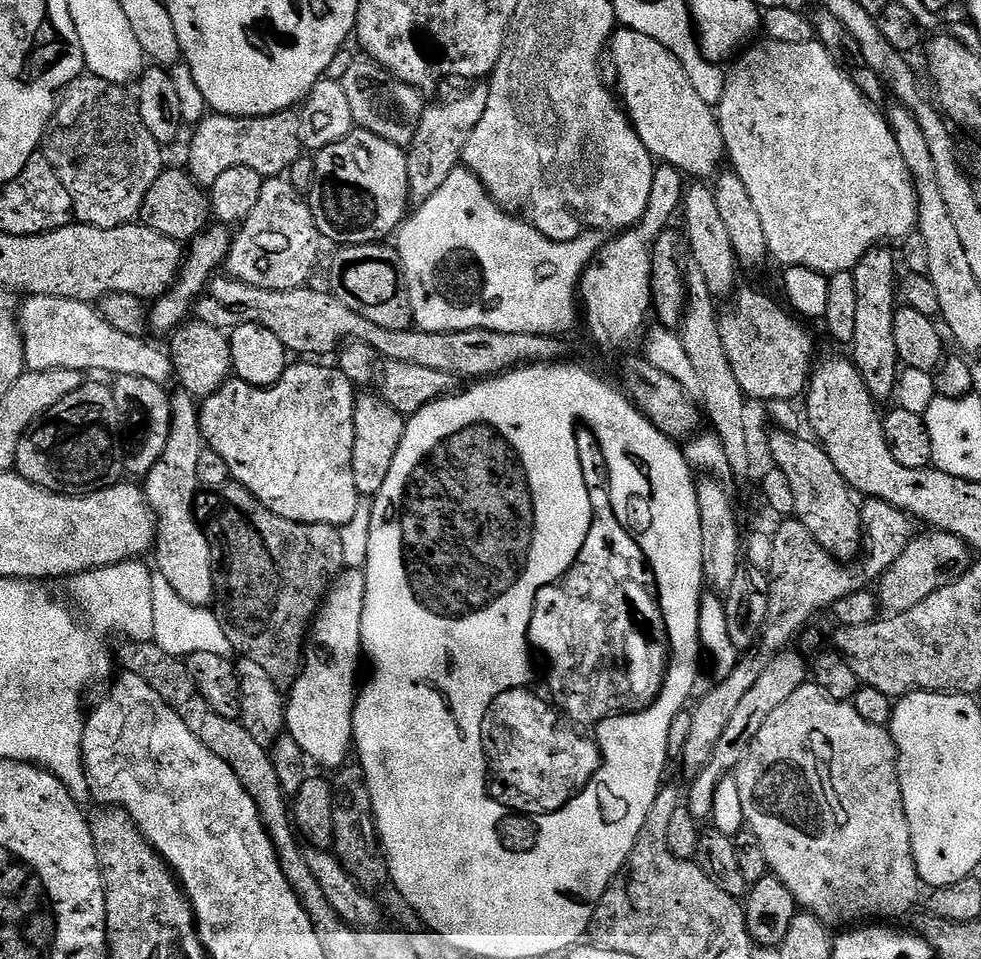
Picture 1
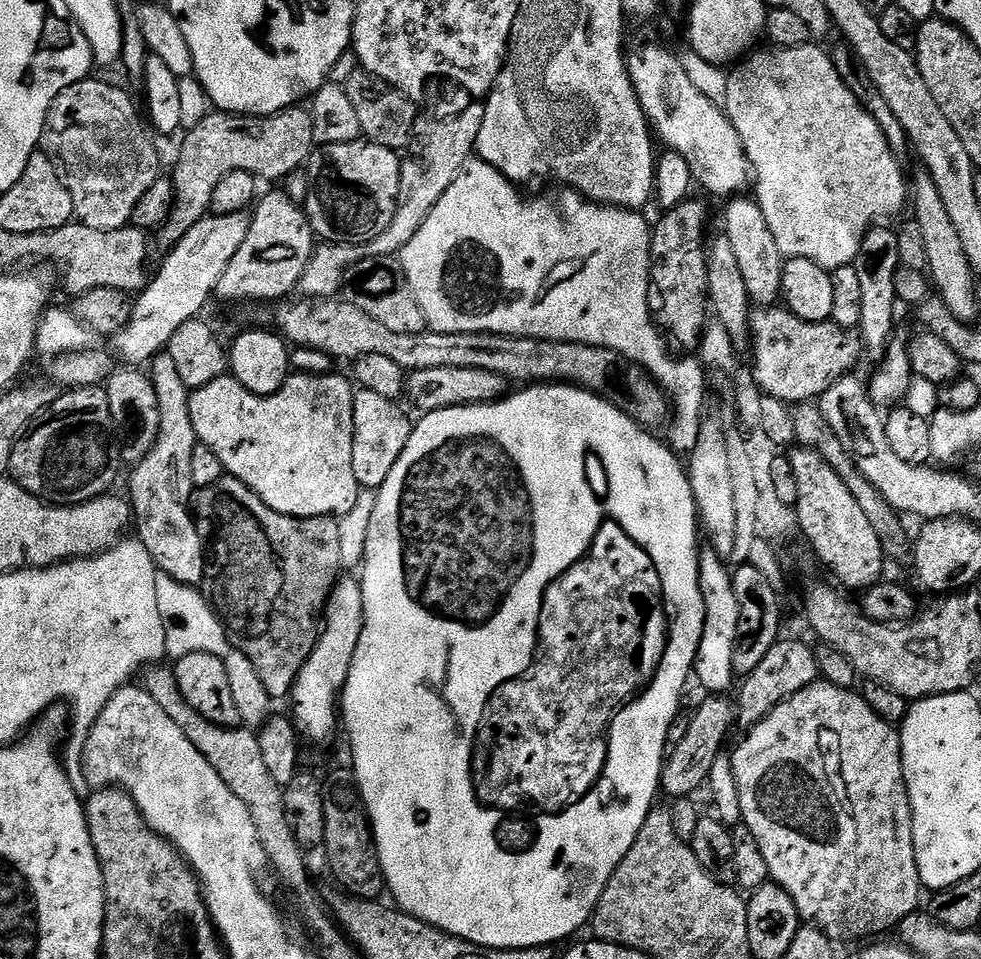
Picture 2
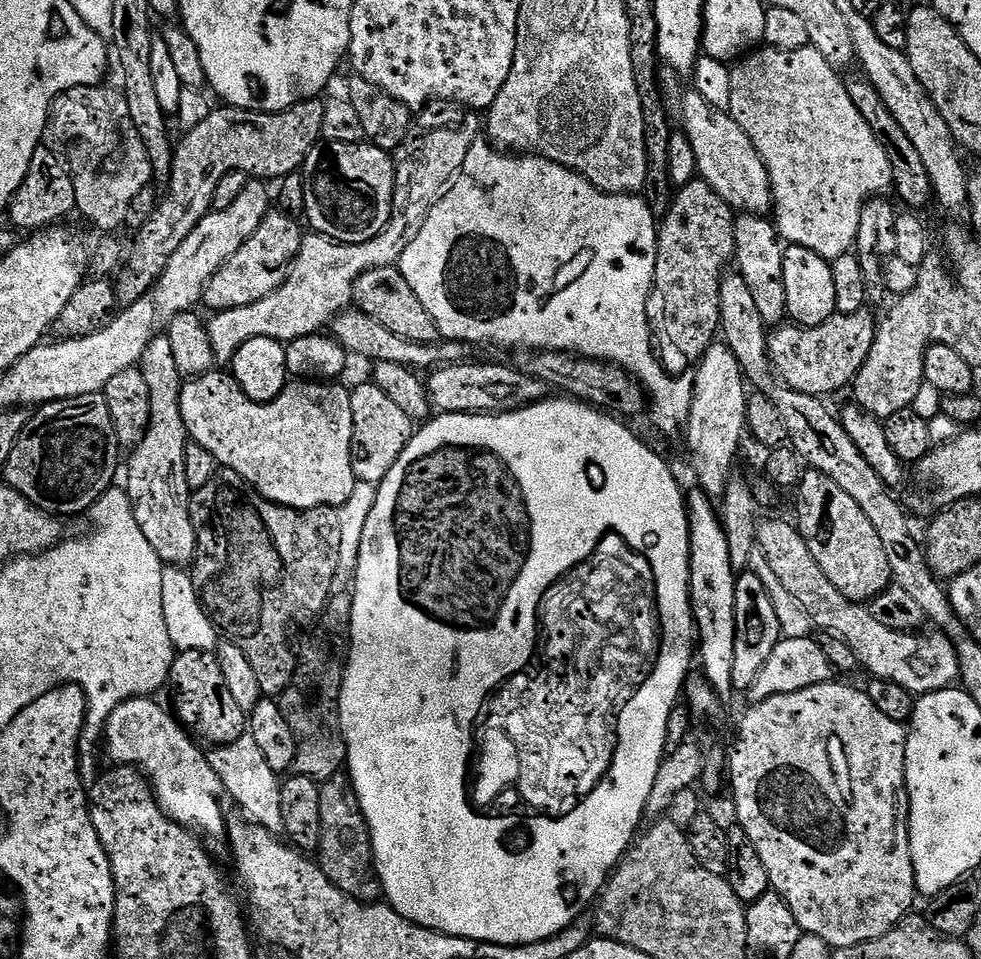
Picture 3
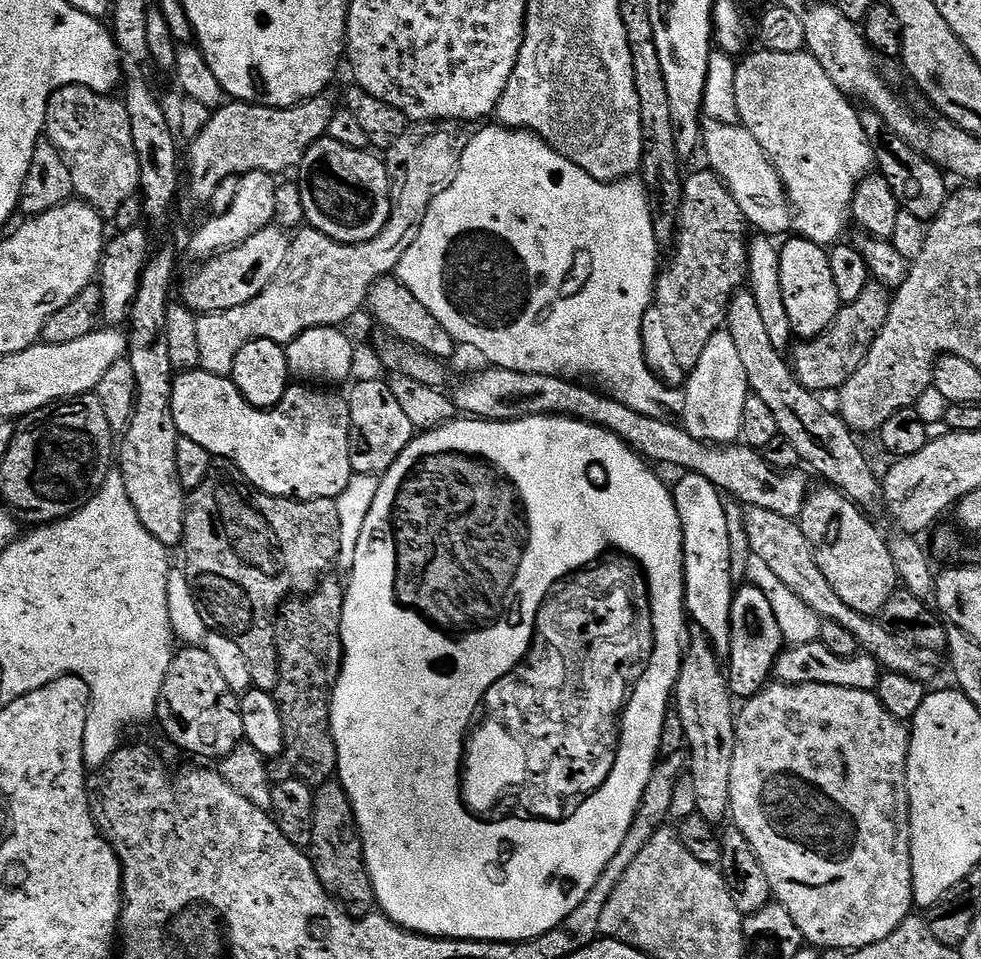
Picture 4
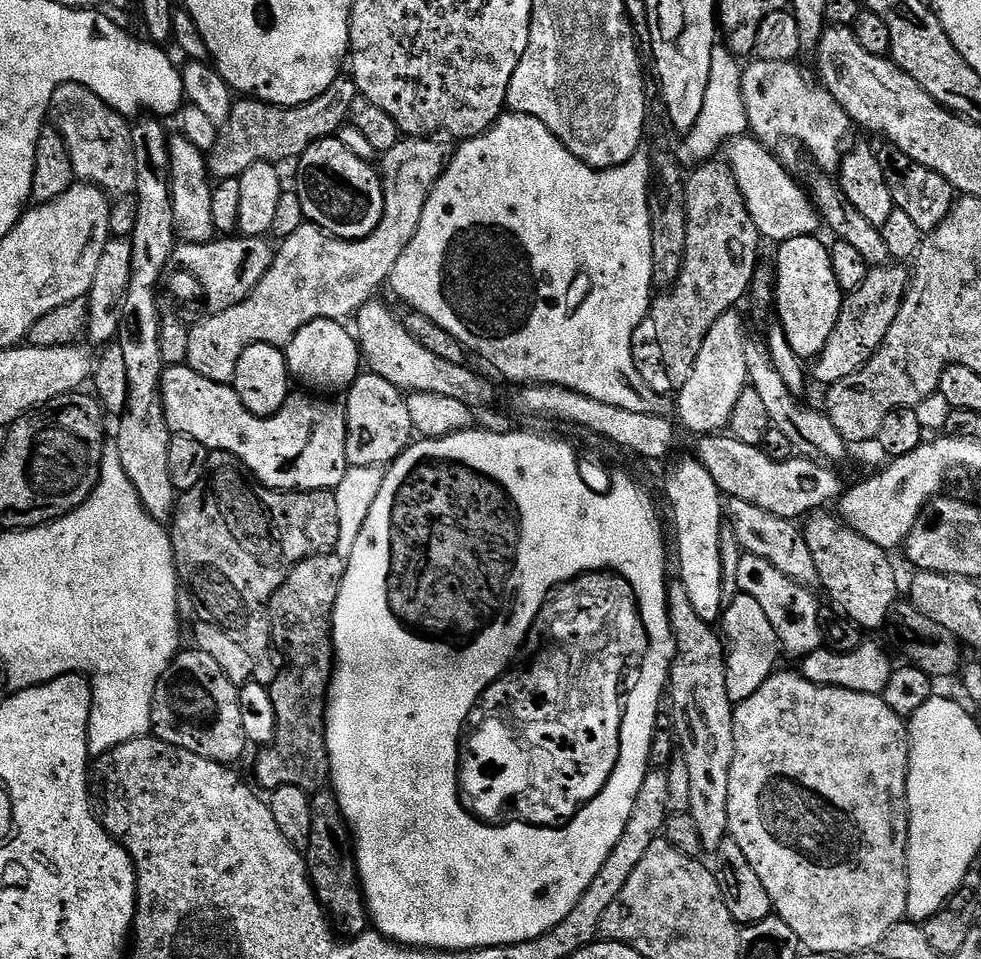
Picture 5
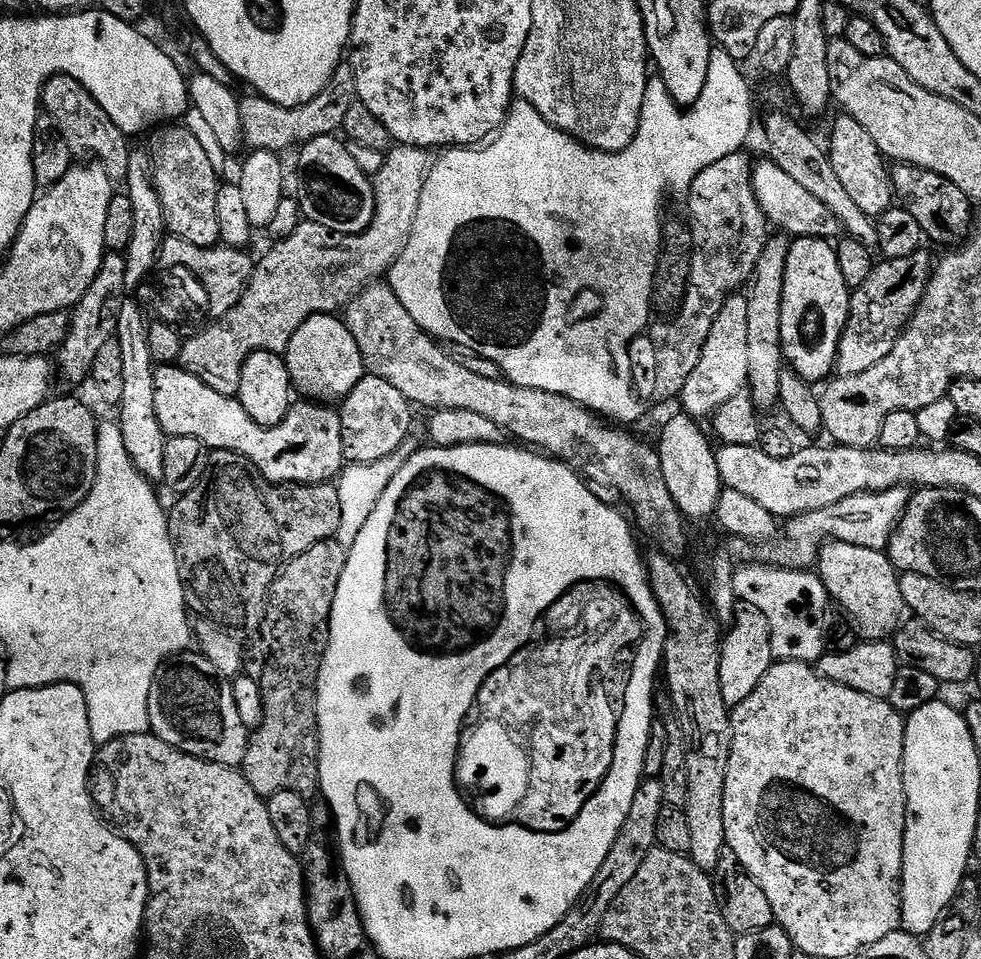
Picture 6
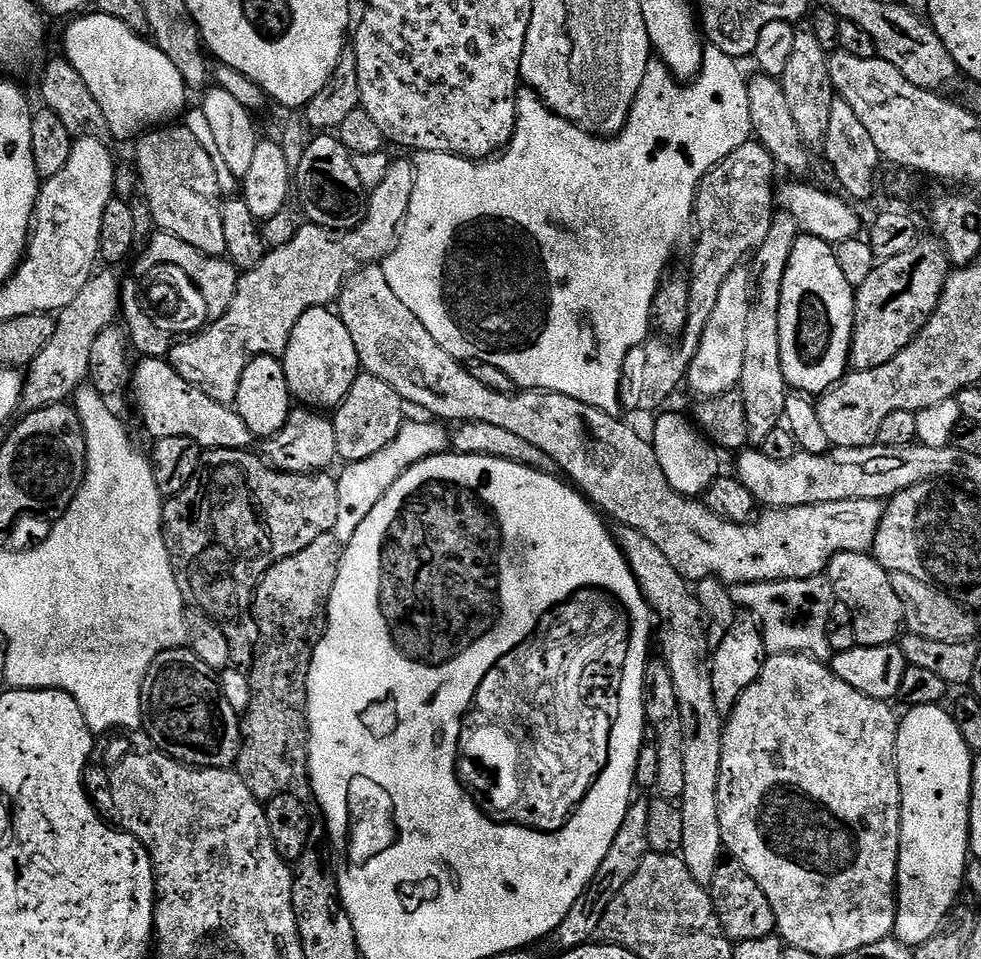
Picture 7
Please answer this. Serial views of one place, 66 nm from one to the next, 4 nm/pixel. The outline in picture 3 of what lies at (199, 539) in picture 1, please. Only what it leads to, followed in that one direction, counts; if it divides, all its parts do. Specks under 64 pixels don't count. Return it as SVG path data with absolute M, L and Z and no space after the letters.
M158 334L152 339L138 367L150 390L150 422L142 442L131 449L129 460L127 457L126 491L134 518L138 518L138 527L146 534L150 546L154 546L158 558L168 566L188 566L196 559L196 535L188 509L190 489L186 482L186 446L190 441L180 405L184 384L167 334Z

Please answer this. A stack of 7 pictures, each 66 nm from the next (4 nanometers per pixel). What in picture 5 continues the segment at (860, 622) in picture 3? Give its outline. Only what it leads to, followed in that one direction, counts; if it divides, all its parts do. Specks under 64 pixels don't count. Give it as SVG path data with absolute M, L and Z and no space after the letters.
M734 499L727 501L726 520L734 526L740 547L747 555L770 562L770 566L782 570L786 578L798 582L803 588L815 589L819 585L818 566L814 566L814 554L806 542L803 531L793 521L778 518L778 514L770 514L758 506L750 506L750 502Z

